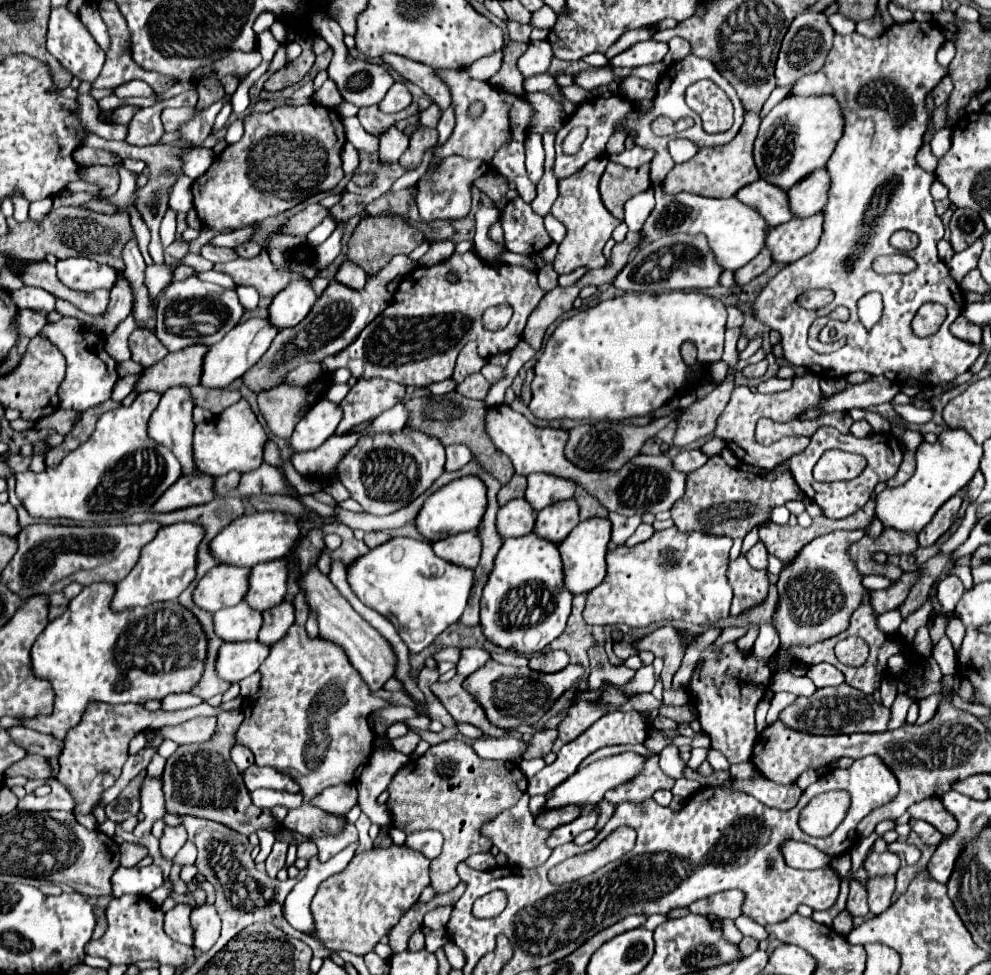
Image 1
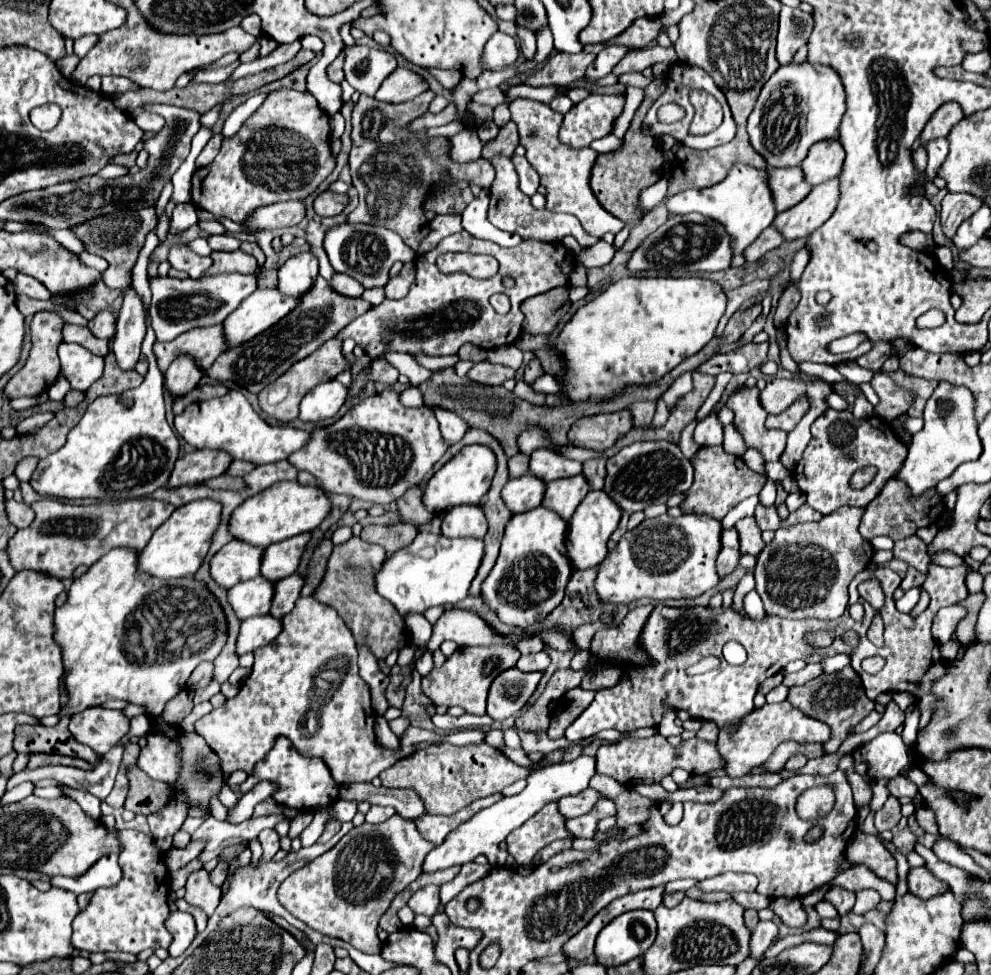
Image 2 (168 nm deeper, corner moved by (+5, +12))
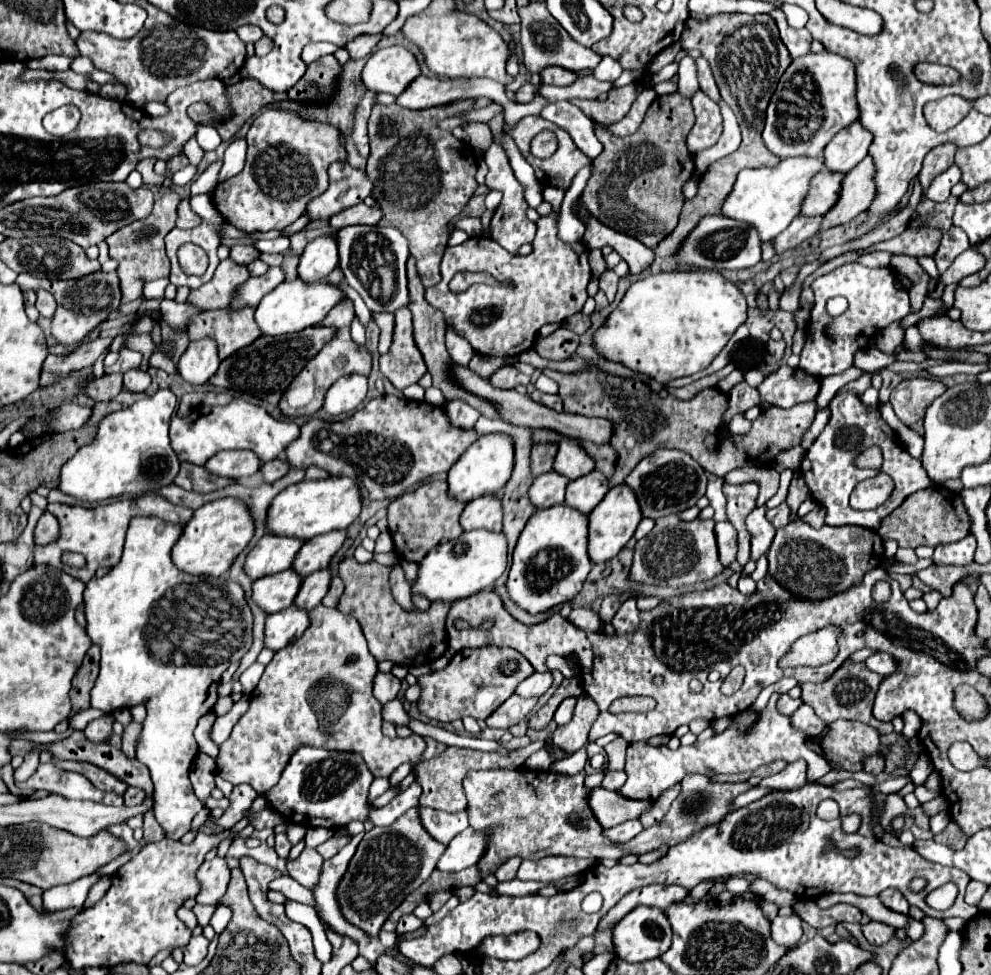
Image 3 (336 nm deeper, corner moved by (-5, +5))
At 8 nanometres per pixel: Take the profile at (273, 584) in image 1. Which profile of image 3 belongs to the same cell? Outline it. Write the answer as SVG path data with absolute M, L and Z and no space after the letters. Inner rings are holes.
M346 529L316 535L304 543L304 547L296 555L292 567L302 577L306 577L318 569L326 569L330 565L332 557L338 553L338 549L344 545L344 541L346 541Z

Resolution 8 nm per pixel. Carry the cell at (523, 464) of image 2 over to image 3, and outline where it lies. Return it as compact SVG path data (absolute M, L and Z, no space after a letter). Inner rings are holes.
M536 443L532 449L532 471L534 475L546 473L554 465L558 445L556 443Z

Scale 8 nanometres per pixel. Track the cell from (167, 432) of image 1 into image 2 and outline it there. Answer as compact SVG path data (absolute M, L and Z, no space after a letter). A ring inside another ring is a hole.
M180 356L176 358L170 368L166 370L166 390L170 394L172 400L186 396L190 390L194 390L202 378L200 368L196 368L196 364L192 362L190 356Z

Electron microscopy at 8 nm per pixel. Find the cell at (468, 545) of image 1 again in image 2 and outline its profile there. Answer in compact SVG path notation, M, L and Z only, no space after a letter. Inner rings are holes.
M454 506L442 516L442 536L478 538L486 536L486 518L480 506Z

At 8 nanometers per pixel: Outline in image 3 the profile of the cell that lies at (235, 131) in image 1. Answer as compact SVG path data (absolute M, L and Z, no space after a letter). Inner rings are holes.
M216 161L216 163L208 165L208 167L204 169L204 173L192 183L192 187L190 187L192 193L190 193L190 195L194 197L194 195L200 195L200 193L208 193L212 187L216 187L216 185L218 185L220 167L222 167L222 161Z

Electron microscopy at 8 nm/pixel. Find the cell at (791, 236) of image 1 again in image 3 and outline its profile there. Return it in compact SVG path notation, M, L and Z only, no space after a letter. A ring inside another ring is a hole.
M868 155L846 175L846 179L842 181L842 195L840 195L836 207L830 209L828 215L824 215L820 231L848 223L854 217L862 215L870 209L870 205L876 197L874 173L876 173L874 161Z

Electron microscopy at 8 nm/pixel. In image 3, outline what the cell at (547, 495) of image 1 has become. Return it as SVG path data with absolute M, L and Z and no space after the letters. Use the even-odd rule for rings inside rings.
M566 437L560 441L560 449L554 461L554 471L566 475L568 479L578 479L594 469L594 459L588 455L588 451L572 437Z

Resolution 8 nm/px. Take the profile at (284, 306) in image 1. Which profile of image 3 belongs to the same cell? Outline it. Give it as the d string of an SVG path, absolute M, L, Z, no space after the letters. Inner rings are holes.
M336 233L334 235L324 235L312 239L298 265L298 275L306 281L312 279L324 279L328 273L338 265L338 243L336 243Z

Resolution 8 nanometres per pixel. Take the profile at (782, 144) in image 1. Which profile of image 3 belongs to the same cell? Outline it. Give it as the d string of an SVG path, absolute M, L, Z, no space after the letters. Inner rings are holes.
M806 53L792 59L790 67L778 81L766 111L766 127L762 139L766 147L778 155L820 155L830 139L858 119L856 103L856 67L850 59L832 53Z

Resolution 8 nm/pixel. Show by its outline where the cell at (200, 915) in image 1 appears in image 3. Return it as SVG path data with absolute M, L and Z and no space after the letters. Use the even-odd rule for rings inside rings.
M216 857L212 861L204 861L196 871L196 875L202 887L202 891L196 897L196 903L216 905L218 899L226 893L226 887L230 881L230 869L226 865L226 859Z

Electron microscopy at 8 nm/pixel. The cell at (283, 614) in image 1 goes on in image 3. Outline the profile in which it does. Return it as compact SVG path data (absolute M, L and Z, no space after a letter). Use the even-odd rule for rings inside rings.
M320 569L314 571L312 575L308 575L300 587L300 595L296 597L296 605L302 609L314 609L316 605L320 605L320 601L324 599L324 595L328 593L330 587L330 569Z

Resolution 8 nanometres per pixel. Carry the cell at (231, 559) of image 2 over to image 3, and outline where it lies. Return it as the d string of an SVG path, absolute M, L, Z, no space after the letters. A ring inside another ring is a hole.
M266 533L258 545L248 553L246 573L252 579L260 579L262 575L270 575L274 571L284 571L292 565L294 555L304 545L304 539L298 537L280 537Z

